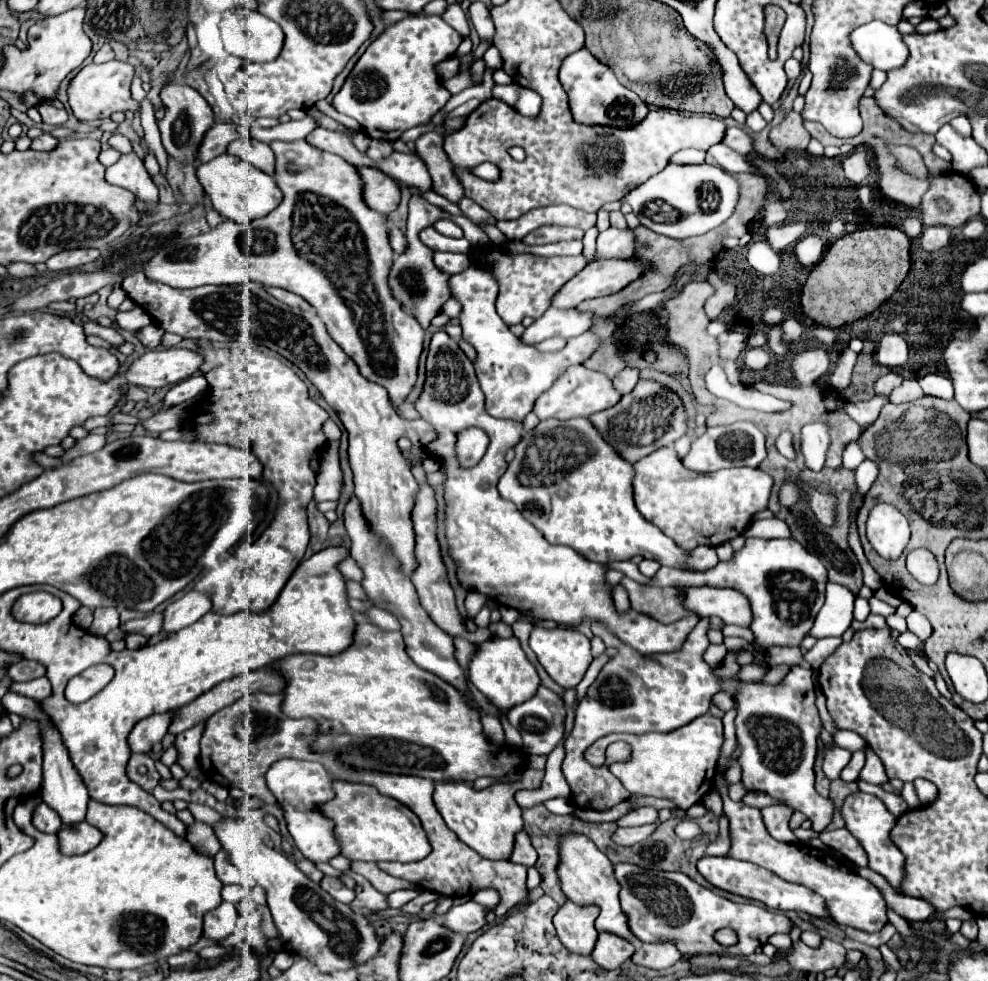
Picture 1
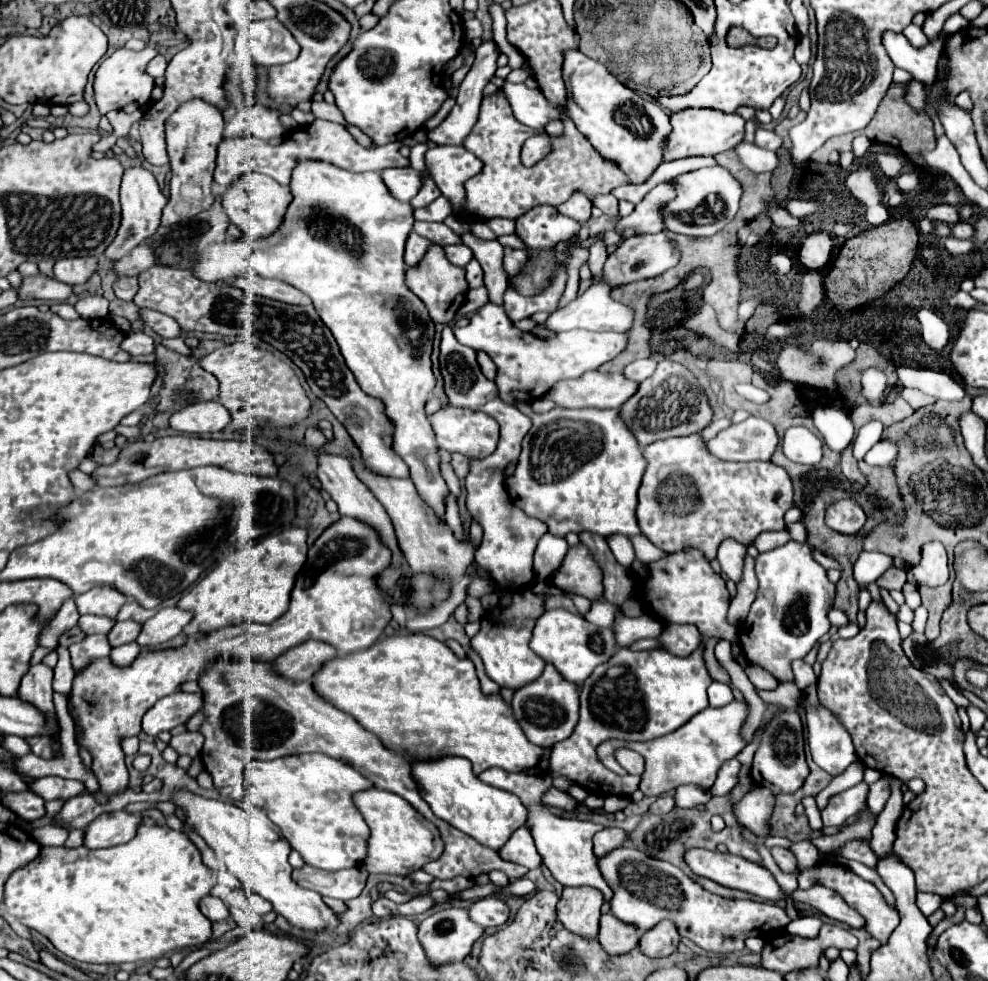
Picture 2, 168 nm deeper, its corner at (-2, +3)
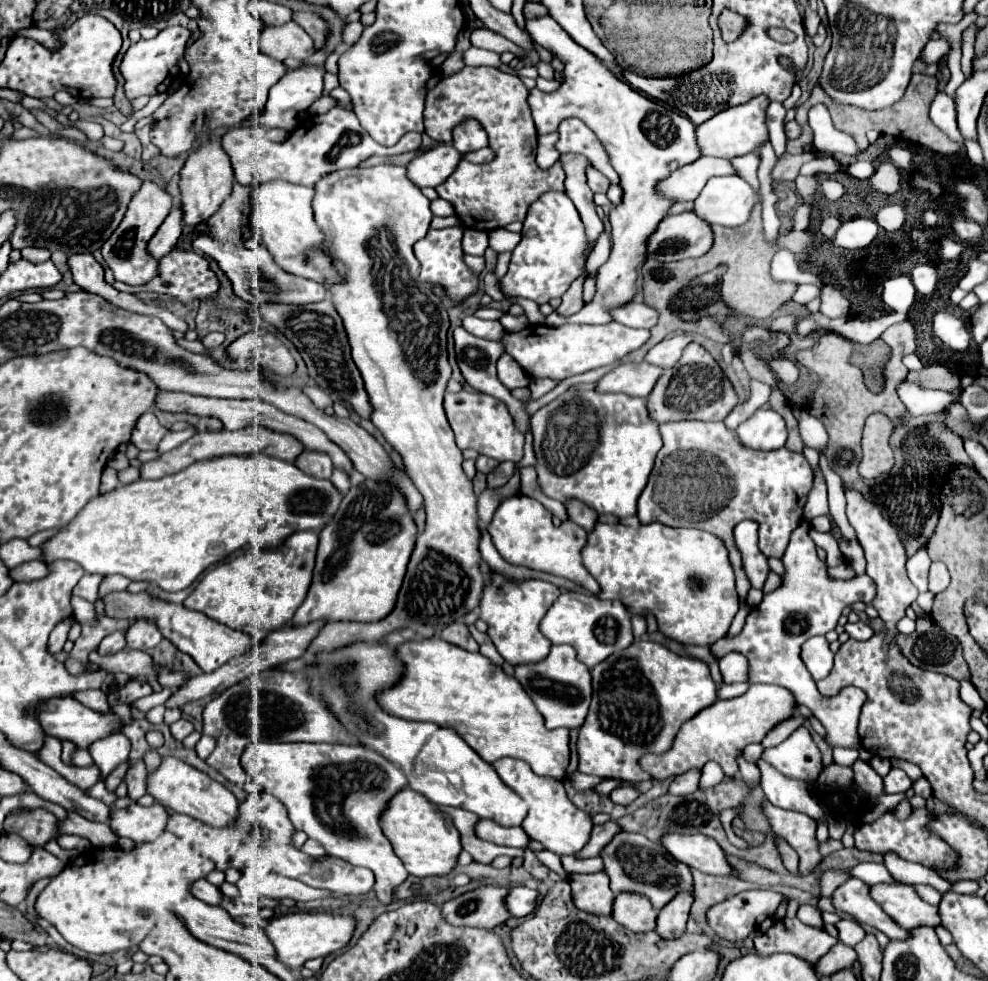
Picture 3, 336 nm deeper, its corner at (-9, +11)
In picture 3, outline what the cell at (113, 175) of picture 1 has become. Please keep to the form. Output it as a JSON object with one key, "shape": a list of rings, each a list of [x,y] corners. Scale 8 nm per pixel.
{"shape":[[[143,181],[141,189],[131,197],[129,209],[123,221],[119,223],[117,231],[105,241],[101,249],[103,259],[111,267],[117,281],[123,281],[127,285],[145,285],[157,275],[157,261],[147,253],[145,247],[147,247],[147,241],[155,235],[159,225],[169,215],[171,207],[173,207],[173,197],[165,189],[155,185],[153,181]]]}

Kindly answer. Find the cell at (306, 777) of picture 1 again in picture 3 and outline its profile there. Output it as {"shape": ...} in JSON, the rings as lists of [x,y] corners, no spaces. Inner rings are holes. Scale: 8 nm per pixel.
{"shape":[[[267,741],[249,745],[241,757],[241,765],[263,791],[271,793],[287,807],[289,819],[297,831],[305,831],[309,839],[321,843],[327,855],[371,869],[375,873],[373,889],[377,891],[377,899],[391,903],[393,887],[403,883],[409,875],[379,827],[383,805],[407,783],[397,765],[365,747]],[[319,783],[323,783],[323,821],[317,813]]]}

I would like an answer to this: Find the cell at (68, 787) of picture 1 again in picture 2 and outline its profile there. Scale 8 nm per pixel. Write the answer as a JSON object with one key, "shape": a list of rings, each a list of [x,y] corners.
{"shape":[[[44,663],[32,665],[30,671],[24,675],[24,679],[20,683],[18,697],[34,703],[46,715],[54,715],[52,675],[54,675],[54,669],[52,667],[44,665]]]}

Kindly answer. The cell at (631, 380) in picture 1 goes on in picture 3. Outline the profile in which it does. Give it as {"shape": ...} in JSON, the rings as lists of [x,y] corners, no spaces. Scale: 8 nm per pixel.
{"shape":[[[675,335],[675,337],[663,339],[653,349],[649,349],[649,353],[645,355],[645,361],[651,365],[659,365],[663,369],[673,367],[679,361],[681,351],[685,349],[687,343],[691,343],[691,335]]]}

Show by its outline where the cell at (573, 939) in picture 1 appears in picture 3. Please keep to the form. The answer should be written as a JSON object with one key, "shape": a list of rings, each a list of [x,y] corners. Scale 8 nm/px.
{"shape":[[[605,873],[569,875],[569,883],[573,889],[573,903],[577,909],[593,915],[611,915],[615,895],[609,889],[609,877]]]}

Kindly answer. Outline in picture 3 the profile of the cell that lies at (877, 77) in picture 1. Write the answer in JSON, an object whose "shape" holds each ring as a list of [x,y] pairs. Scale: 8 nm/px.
{"shape":[[[940,37],[937,40],[929,40],[921,52],[920,59],[925,63],[937,62],[949,51],[948,41]]]}

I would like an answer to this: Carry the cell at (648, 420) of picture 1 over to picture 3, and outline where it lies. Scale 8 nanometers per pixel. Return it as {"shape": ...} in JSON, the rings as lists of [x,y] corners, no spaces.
{"shape":[[[689,343],[683,357],[671,369],[665,369],[647,397],[647,411],[655,423],[669,421],[723,421],[737,405],[731,381],[723,375],[717,361],[697,343]]]}

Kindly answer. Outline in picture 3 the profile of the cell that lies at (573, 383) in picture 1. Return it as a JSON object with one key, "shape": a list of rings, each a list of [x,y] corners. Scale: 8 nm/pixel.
{"shape":[[[623,363],[613,367],[605,373],[597,383],[597,393],[625,393],[633,397],[647,397],[657,383],[659,375],[663,373],[661,367],[649,363]]]}

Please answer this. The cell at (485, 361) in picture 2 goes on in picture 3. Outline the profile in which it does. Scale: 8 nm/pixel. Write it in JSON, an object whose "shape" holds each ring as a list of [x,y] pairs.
{"shape":[[[503,353],[497,361],[497,375],[501,379],[501,383],[507,389],[515,389],[515,387],[527,387],[529,385],[529,375],[519,367],[519,363],[509,357],[507,353]]]}

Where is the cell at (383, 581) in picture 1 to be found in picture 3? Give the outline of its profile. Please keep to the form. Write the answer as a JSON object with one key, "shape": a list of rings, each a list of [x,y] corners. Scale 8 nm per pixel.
{"shape":[[[159,391],[157,407],[163,409],[163,411],[189,411],[189,413],[195,413],[195,415],[219,417],[223,421],[225,429],[243,429],[243,427],[249,427],[249,425],[261,425],[261,427],[267,427],[267,429],[277,431],[277,433],[289,433],[297,441],[301,441],[305,449],[327,453],[331,457],[331,461],[333,461],[333,467],[341,469],[341,471],[345,471],[349,475],[351,485],[361,485],[365,481],[365,477],[361,473],[357,473],[357,469],[353,469],[353,463],[349,461],[347,453],[341,451],[341,447],[333,445],[333,441],[329,437],[325,437],[325,433],[321,429],[317,429],[315,425],[309,425],[307,421],[303,421],[303,419],[299,419],[295,415],[279,411],[277,407],[273,407],[273,405],[269,405],[265,401],[255,401],[255,399],[213,399],[213,397],[195,397],[195,395],[189,395],[189,393]]]}

